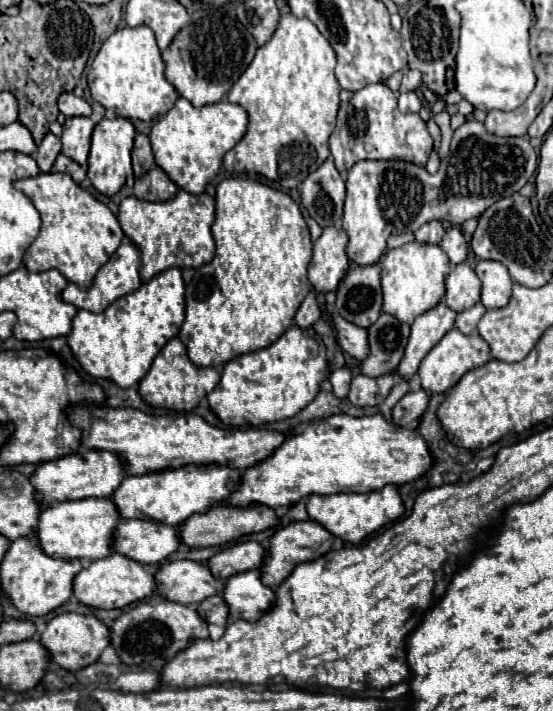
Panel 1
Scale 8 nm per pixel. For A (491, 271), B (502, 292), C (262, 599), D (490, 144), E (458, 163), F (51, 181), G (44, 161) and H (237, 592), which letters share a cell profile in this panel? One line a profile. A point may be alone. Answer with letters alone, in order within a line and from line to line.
A B
C H
D E
F
G

